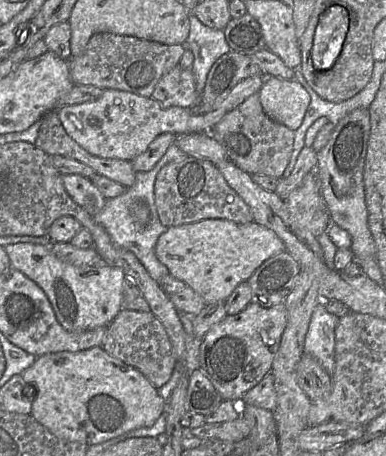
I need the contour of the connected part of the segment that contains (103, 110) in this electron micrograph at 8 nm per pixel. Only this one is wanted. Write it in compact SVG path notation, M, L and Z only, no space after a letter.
M259 74L240 81L215 109L212 106L197 105L165 107L152 97L142 97L117 89L106 89L94 101L61 106L56 109L56 112L66 133L88 153L101 158L132 161L163 133L174 135L210 133L227 113L251 95L259 92L265 78L263 74Z

